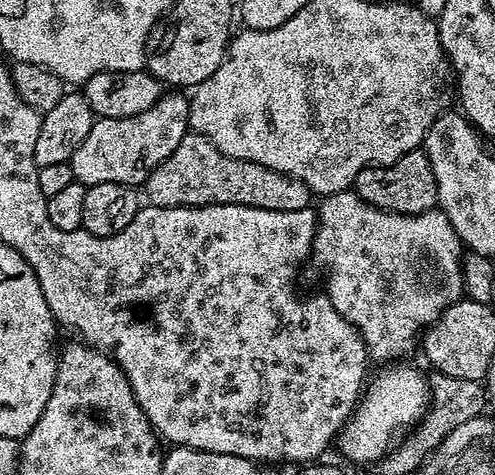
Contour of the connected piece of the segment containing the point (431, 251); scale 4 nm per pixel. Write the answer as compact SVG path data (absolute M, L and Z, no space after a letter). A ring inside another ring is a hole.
M349 189L339 191L333 195L323 196L319 200L320 207L316 211L316 236L312 242L311 258L316 259L316 263L320 267L328 270L328 288L326 294L328 300L334 305L334 309L338 309L338 313L342 317L346 317L346 321L350 321L358 329L358 333L362 337L362 341L368 350L369 360L376 365L388 365L393 361L400 361L403 355L408 355L412 350L417 350L418 340L421 338L422 332L435 321L442 312L450 305L454 305L464 295L464 269L462 266L462 244L460 236L454 233L454 225L450 225L450 221L444 216L443 211L433 209L426 213L418 213L417 215L403 215L402 213L390 213L378 209L374 205L370 205L366 201L362 201L362 197L358 197L355 190Z

